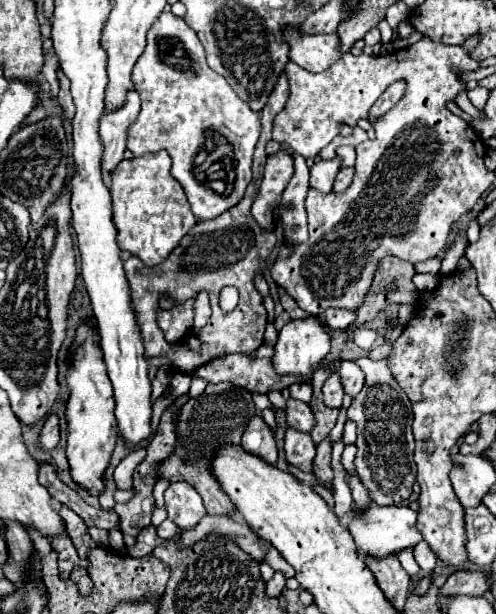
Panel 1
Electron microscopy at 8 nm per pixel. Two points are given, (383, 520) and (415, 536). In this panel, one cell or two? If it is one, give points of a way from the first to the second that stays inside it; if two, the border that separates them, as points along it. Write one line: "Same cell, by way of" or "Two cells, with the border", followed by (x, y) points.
Same cell, by way of (399, 529)

